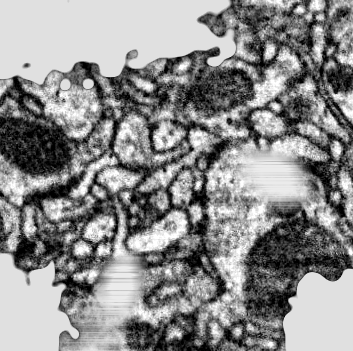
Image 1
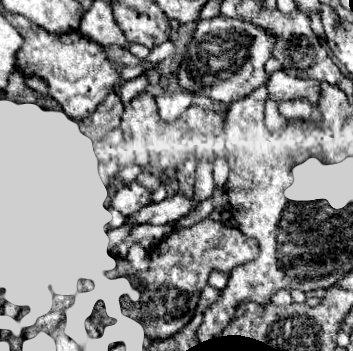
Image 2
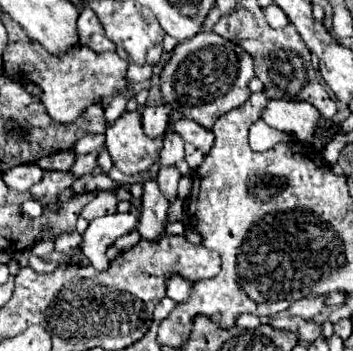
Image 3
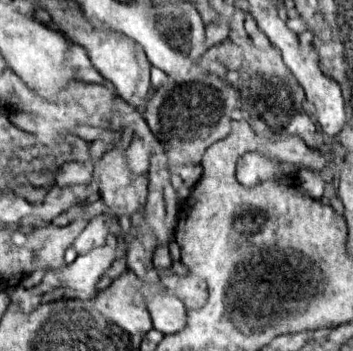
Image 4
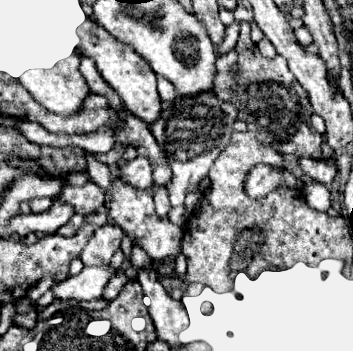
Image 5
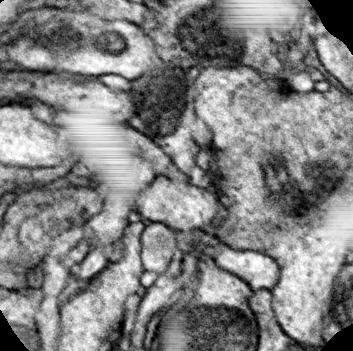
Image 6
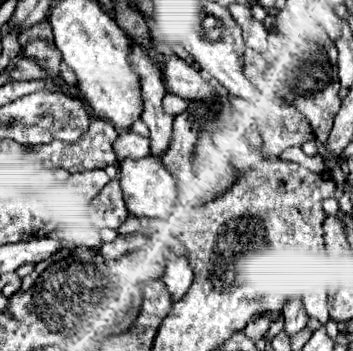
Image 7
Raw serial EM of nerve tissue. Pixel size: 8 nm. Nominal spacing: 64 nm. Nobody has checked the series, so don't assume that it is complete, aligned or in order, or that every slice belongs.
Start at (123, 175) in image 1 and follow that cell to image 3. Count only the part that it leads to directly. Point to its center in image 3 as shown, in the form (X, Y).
(85, 165)

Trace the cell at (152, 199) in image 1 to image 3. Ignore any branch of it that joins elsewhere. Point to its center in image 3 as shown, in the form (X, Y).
(153, 226)

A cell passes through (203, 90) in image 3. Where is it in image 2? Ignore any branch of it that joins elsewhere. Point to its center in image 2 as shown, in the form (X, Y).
(226, 59)

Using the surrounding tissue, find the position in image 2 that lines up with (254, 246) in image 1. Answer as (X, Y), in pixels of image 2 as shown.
(284, 204)

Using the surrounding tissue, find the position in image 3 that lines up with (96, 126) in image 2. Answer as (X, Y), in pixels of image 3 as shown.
(81, 132)

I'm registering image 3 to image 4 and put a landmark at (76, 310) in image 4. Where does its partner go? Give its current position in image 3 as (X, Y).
(89, 278)

